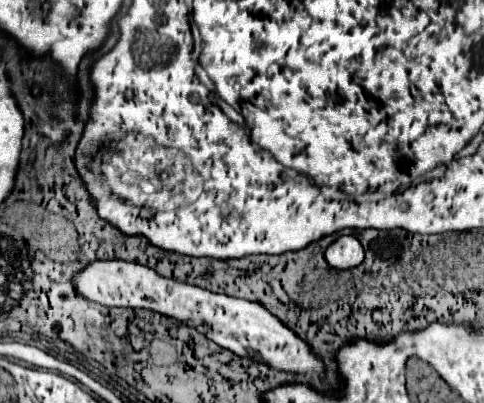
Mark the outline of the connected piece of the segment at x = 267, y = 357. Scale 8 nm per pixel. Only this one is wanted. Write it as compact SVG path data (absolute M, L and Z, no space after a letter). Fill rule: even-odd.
M122 260L92 262L80 274L74 276L74 284L78 294L92 302L100 302L104 306L146 308L146 310L154 310L158 314L176 318L180 322L186 322L188 326L196 328L200 334L204 334L212 342L220 344L222 348L238 356L260 360L286 372L304 374L306 380L322 372L322 364L312 354L310 346L298 336L294 336L290 328L286 328L276 316L272 316L258 302L230 298L226 294L214 294L198 286L164 278L156 274L152 268L138 266L134 262L122 262Z

